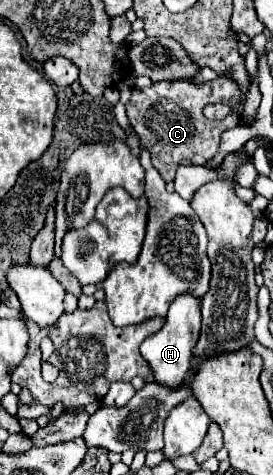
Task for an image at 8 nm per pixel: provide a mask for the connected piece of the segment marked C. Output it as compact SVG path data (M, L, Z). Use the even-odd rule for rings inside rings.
M217 77L213 81L207 81L203 85L193 85L189 81L159 81L151 87L133 87L131 99L127 101L127 117L135 133L139 135L141 143L151 151L151 163L157 171L177 171L181 159L191 159L195 165L205 165L217 151L219 151L219 137L225 129L231 129L237 125L237 113L229 115L223 121L207 121L203 115L203 107L207 103L239 103L239 87L231 83L231 79Z

